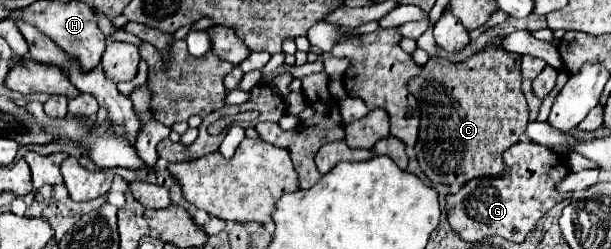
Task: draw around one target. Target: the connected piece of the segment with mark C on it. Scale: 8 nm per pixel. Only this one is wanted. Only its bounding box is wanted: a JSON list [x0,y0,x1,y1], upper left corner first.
[408,39,528,185]

